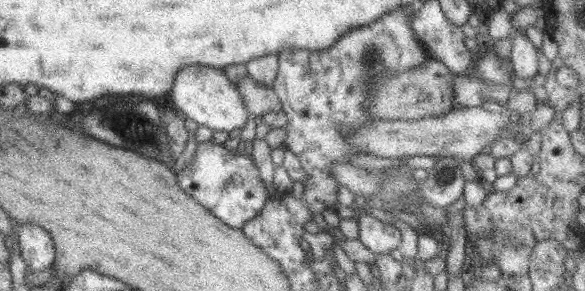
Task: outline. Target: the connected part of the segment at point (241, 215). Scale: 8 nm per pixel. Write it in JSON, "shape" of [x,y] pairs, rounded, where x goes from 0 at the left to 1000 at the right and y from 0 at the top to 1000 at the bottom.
{"shape":[[[362,481],[340,495],[333,543],[306,601],[306,625],[335,691],[400,787],[415,787],[424,759],[439,749],[465,694],[436,550]]]}

